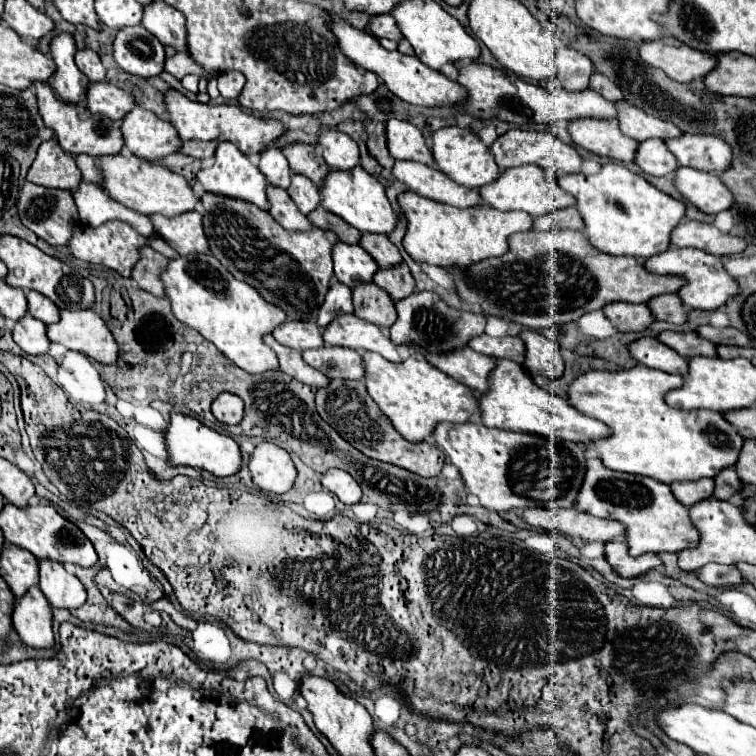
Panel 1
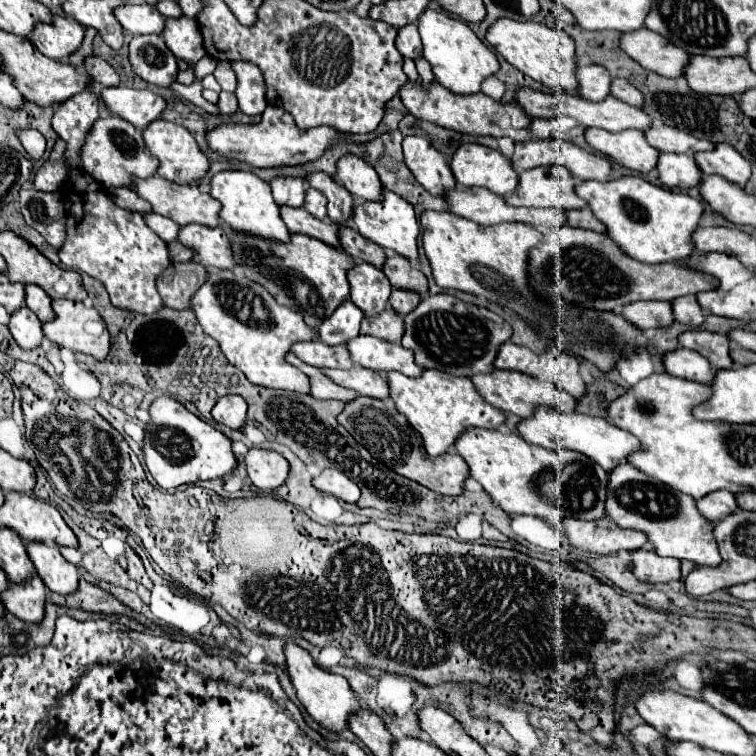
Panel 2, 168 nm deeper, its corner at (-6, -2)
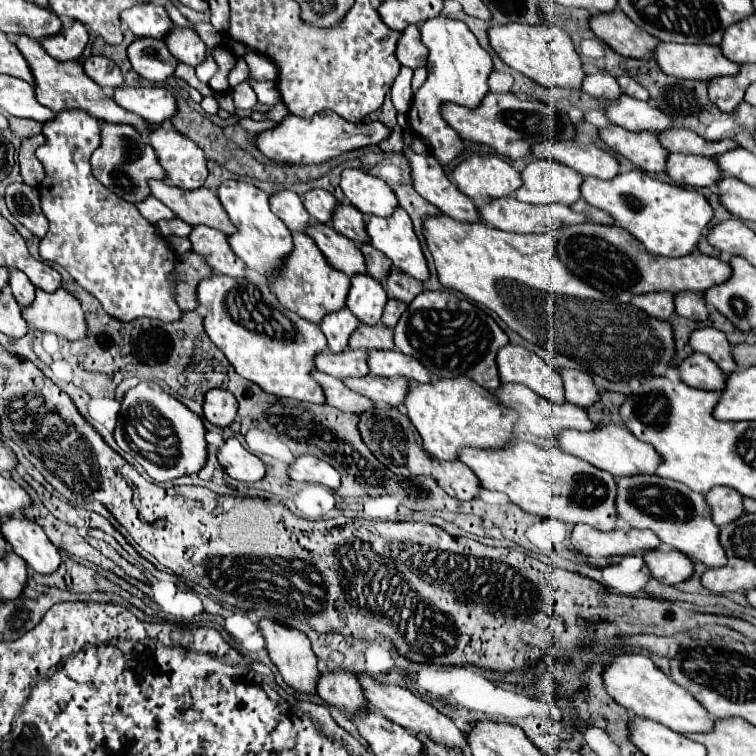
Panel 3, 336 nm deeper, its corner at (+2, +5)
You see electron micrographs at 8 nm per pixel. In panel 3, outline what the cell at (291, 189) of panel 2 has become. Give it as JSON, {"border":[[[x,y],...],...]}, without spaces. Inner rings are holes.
{"border":[[[281,190],[281,192],[273,194],[269,198],[269,202],[271,202],[273,214],[279,216],[291,232],[303,232],[305,234],[307,228],[313,224],[313,218],[305,210],[301,198],[297,194],[293,194],[291,190]]]}

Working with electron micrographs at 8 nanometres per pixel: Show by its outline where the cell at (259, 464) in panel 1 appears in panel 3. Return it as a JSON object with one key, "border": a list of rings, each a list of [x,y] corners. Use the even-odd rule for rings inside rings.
{"border":[[[227,438],[225,444],[217,448],[217,460],[225,474],[239,482],[257,482],[265,474],[265,464],[245,450],[237,438]]]}

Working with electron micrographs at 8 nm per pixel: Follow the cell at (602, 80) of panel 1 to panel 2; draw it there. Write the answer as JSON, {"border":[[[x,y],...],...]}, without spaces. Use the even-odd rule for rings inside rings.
{"border":[[[613,79],[611,81],[611,95],[625,101],[627,105],[633,105],[633,107],[643,105],[643,95],[625,79]]]}

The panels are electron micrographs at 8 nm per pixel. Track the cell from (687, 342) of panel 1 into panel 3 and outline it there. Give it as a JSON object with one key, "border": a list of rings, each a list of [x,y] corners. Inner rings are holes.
{"border":[[[699,328],[691,334],[691,348],[709,356],[723,372],[731,374],[737,370],[737,362],[731,354],[731,344],[727,342],[725,334],[717,328]]]}

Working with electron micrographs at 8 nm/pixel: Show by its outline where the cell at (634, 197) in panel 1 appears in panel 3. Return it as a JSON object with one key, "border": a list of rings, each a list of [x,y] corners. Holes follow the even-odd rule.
{"border":[[[643,170],[617,174],[613,180],[585,178],[581,196],[591,206],[609,212],[615,218],[617,226],[633,234],[655,256],[691,254],[697,248],[703,230],[713,220],[713,208],[703,194],[687,190],[683,186],[661,182],[657,178],[651,178]]]}

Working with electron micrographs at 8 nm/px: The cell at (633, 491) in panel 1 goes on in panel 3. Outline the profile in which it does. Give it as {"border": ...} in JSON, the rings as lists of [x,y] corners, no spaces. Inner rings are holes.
{"border":[[[645,474],[635,478],[619,478],[617,510],[629,526],[653,530],[663,540],[663,544],[677,548],[693,560],[701,560],[709,568],[721,568],[727,564],[725,550],[719,542],[719,526],[715,526],[711,520],[711,508],[705,496],[689,490],[681,482]]]}

